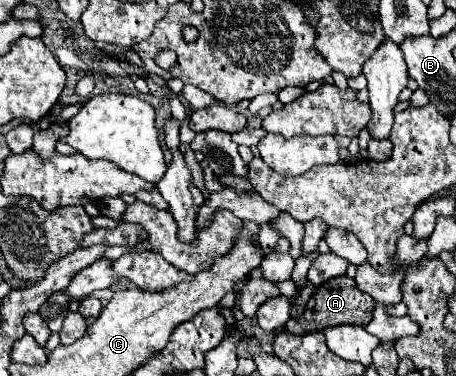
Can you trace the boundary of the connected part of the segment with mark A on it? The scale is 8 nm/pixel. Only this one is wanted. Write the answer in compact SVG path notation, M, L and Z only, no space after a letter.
M337 276L325 284L321 284L319 288L315 288L313 296L309 298L305 312L301 316L290 318L285 324L287 332L293 334L305 334L305 332L317 332L317 330L325 330L329 326L339 326L339 324L357 324L357 326L367 326L373 318L373 308L375 302L373 298L369 298L367 294L361 294L361 290L357 290L355 280L347 278L347 276Z

